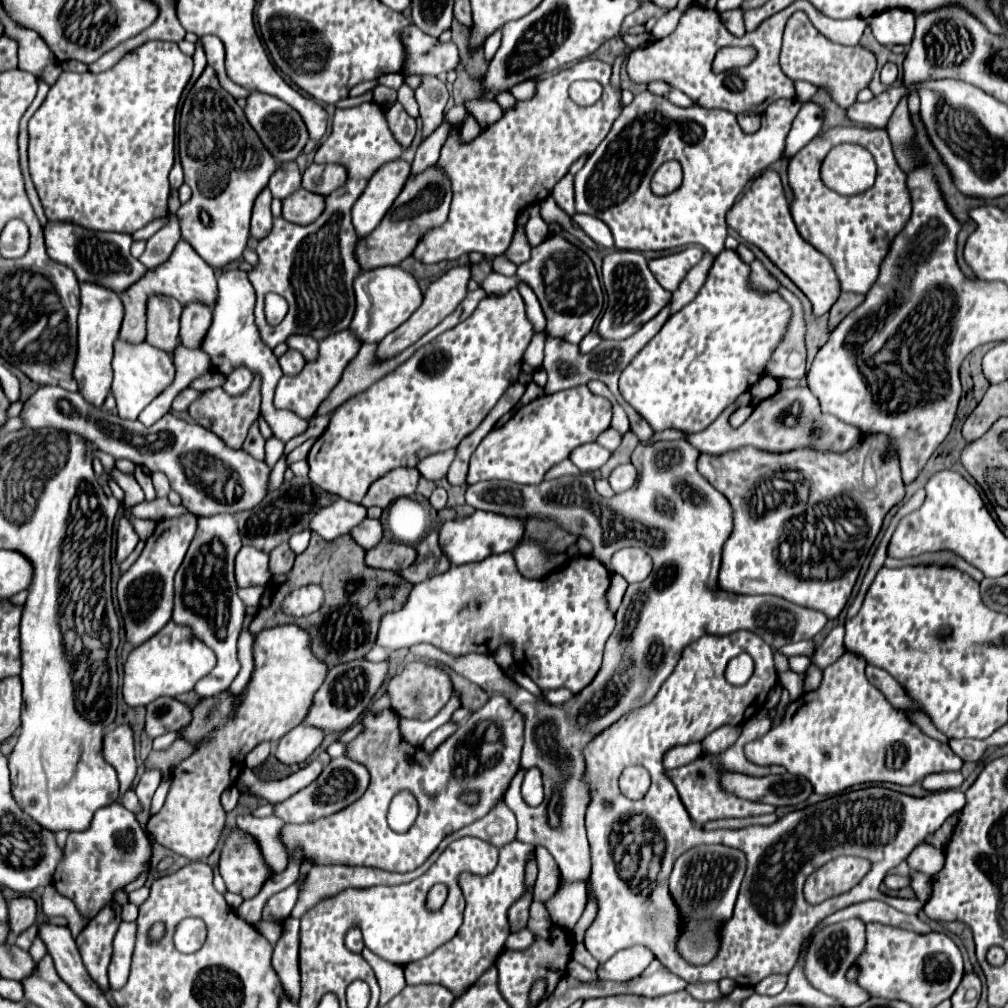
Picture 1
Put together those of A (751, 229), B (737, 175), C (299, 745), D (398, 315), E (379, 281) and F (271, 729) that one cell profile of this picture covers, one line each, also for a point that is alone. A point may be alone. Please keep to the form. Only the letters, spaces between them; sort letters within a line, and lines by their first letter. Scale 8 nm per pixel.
A
B
C
D E
F

